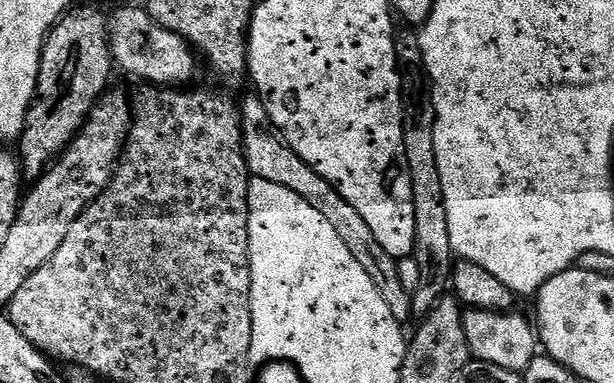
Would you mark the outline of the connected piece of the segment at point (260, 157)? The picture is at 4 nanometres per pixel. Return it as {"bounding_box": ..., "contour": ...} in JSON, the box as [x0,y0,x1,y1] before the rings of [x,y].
{"bounding_box":[242,96,412,323],"contour":[[[251,96],[245,99],[244,105],[242,104],[244,161],[248,164],[249,174],[258,179],[267,179],[269,183],[278,183],[278,187],[287,187],[288,190],[294,191],[294,195],[310,203],[314,211],[319,211],[329,221],[330,227],[338,231],[338,236],[341,237],[342,243],[346,243],[350,255],[354,255],[354,259],[362,263],[366,275],[370,275],[374,287],[378,287],[378,295],[382,295],[386,307],[390,307],[390,315],[394,315],[394,319],[402,323],[407,322],[412,317],[412,294],[409,286],[404,286],[404,281],[400,278],[400,269],[396,266],[399,265],[397,258],[386,255],[386,251],[382,251],[382,243],[374,239],[374,231],[370,231],[366,219],[362,219],[362,215],[358,215],[358,211],[354,211],[354,207],[350,207],[350,203],[346,203],[346,199],[342,199],[342,195],[338,195],[338,191],[332,189],[326,179],[319,177],[305,161],[298,159],[294,150],[273,129],[259,96]]]}

